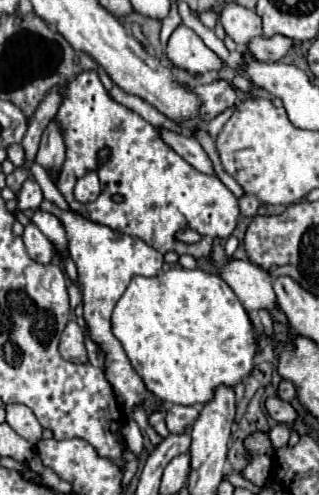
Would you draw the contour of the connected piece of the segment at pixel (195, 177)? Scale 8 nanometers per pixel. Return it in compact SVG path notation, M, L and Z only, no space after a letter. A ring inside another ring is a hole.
M86 70L82 74L74 76L72 80L68 80L68 84L64 88L60 88L60 94L62 94L62 104L60 104L54 120L60 124L60 132L62 132L62 138L66 144L66 162L60 170L56 188L62 192L62 196L66 198L66 202L70 204L70 208L76 214L82 214L86 220L110 226L112 230L118 230L122 234L134 234L162 254L174 250L176 254L190 254L196 260L210 256L214 238L228 238L234 232L238 216L240 216L238 198L220 182L220 178L202 174L196 168L192 168L186 160L182 160L168 144L164 144L164 140L160 138L160 132L150 122L146 122L140 114L114 102L110 98L110 94L106 92L106 88L102 86L96 70ZM104 146L108 146L112 150L112 156L104 166L98 168L96 154ZM90 170L98 170L102 192L94 202L80 204L74 198L72 190L74 190L76 180L82 178L84 174L88 174ZM114 194L122 194L124 202L114 202L112 200ZM182 228L196 230L202 236L200 242L182 244L180 240L176 240L174 234Z

